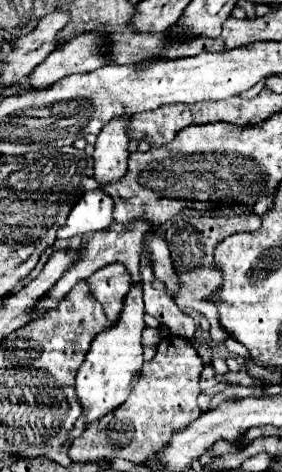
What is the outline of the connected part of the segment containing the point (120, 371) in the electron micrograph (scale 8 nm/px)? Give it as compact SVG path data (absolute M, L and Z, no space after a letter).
M132 285L132 293L128 293L128 301L124 303L124 311L114 327L100 333L92 341L92 349L84 361L84 365L78 369L76 375L76 397L82 405L82 415L86 423L98 421L100 417L108 415L116 407L120 407L130 391L134 389L140 369L142 369L142 343L140 335L144 329L144 301L142 301L142 289L138 285Z

